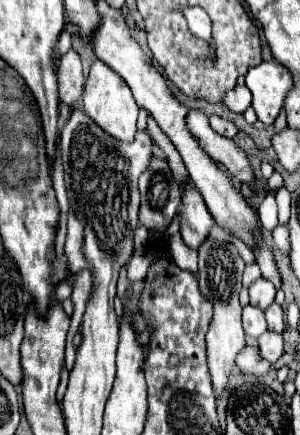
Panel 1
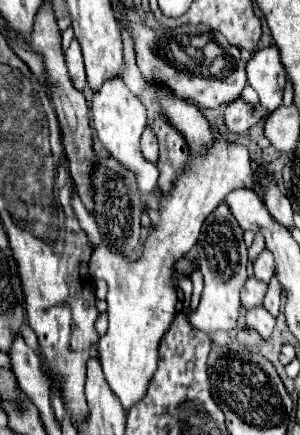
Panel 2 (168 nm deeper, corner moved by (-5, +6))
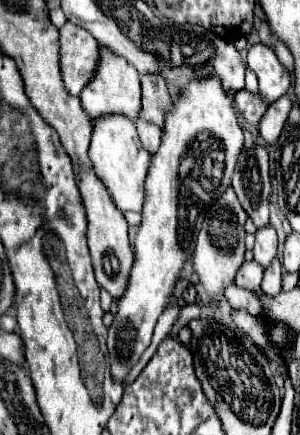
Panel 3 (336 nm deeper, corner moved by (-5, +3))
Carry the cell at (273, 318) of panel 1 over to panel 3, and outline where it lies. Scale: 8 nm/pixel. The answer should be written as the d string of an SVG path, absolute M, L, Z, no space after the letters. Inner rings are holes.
M274 257L272 263L264 269L262 291L264 291L266 295L276 295L276 293L280 293L280 291L282 291L280 279L282 279L282 265L280 265L280 259Z

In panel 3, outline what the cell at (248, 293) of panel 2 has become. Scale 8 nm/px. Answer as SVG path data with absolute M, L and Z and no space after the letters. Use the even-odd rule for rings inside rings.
M244 261L242 267L238 269L236 277L234 277L234 283L238 287L246 287L246 289L254 291L256 287L260 287L262 273L264 273L264 269L256 261Z

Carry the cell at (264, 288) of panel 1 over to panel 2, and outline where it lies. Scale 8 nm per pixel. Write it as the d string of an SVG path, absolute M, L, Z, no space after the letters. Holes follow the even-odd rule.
M262 252L256 262L254 262L254 276L262 282L270 282L270 278L274 276L274 256L270 256L270 252Z

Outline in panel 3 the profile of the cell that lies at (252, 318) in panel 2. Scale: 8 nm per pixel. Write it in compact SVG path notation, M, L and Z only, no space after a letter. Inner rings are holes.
M234 283L224 289L224 297L226 297L226 301L228 301L234 309L244 307L244 309L248 309L248 313L252 313L254 317L260 317L260 313L262 313L262 305L260 305L260 301L254 297L254 293L248 291L248 289L242 289L242 287L234 285Z

